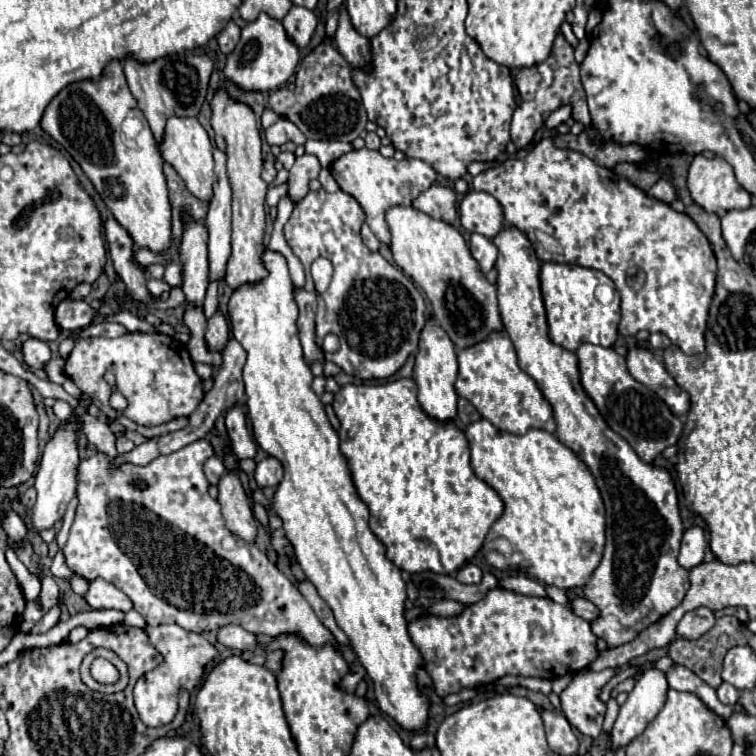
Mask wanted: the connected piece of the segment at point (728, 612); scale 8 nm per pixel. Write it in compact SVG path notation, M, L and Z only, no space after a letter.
M723 608L723 610L715 612L715 616L717 616L717 618L721 618L721 616L735 616L735 618L739 618L743 624L749 620L745 608Z

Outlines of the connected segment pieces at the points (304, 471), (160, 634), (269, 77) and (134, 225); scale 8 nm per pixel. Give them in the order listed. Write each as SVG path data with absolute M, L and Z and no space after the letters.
M265 250L263 262L269 270L269 276L257 286L245 284L233 292L229 300L229 320L235 340L247 352L247 362L243 368L247 394L245 404L253 424L255 440L269 456L277 458L285 470L285 476L273 498L273 512L283 520L283 530L307 580L317 588L319 596L333 610L339 628L351 640L353 652L373 680L379 708L405 732L415 732L429 724L429 698L421 692L417 682L417 672L423 668L423 658L407 632L403 608L407 598L405 582L401 578L401 570L391 564L391 560L387 560L385 546L369 530L369 508L363 504L355 490L347 458L339 450L339 436L329 424L321 400L311 390L313 374L303 358L301 342L297 336L297 304L293 298L293 282L289 278L287 262L281 254L269 250Z
M177 624L147 626L145 632L147 632L151 644L157 648L157 652L163 656L163 662L155 670L147 672L145 676L141 676L137 680L133 694L135 694L135 706L137 706L137 712L139 712L141 720L147 726L157 728L157 726L169 724L175 718L179 690L189 690L191 692L193 688L197 688L201 684L201 678L205 674L207 664L213 662L219 652L201 634L183 630Z
M261 14L255 22L249 22L243 28L239 44L231 54L227 54L223 74L227 80L231 80L237 88L245 92L271 92L287 84L287 80L295 72L297 62L299 50L287 38L283 24L279 20L269 18L267 14Z
M113 60L99 82L75 82L63 88L47 106L41 128L53 136L83 168L115 220L129 232L137 248L167 252L173 246L171 202L163 174L163 158L151 132L141 132L139 148L127 148L121 140L121 122L127 116L143 120L137 100L127 88L123 66Z

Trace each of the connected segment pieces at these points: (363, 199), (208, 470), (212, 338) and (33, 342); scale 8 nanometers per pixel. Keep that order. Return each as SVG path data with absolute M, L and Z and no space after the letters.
M361 148L361 150L351 150L349 154L337 158L331 164L331 174L339 188L347 194L351 194L359 206L365 210L365 222L373 230L373 234L389 244L389 228L385 224L385 210L395 206L395 204L411 204L421 192L425 192L433 182L437 172L433 170L431 164L423 160L395 160L395 158L383 158L379 152Z
M211 456L207 462L205 462L205 476L211 484L217 484L219 482L219 476L225 472L225 466L223 466L223 460L219 456Z
M217 308L217 312L209 318L209 326L207 326L207 332L205 332L205 342L211 350L223 350L227 340L229 340L229 320Z
M29 338L23 342L23 360L33 370L43 370L47 362L51 362L51 348L47 342Z

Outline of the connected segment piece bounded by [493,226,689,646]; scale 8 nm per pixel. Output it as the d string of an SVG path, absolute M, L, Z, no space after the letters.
M505 226L499 236L493 238L493 244L499 250L495 262L495 268L499 268L499 314L515 344L519 366L539 384L545 400L553 408L557 438L565 446L577 446L607 508L607 544L601 564L585 586L585 598L601 610L601 616L591 622L593 632L609 646L619 646L631 642L643 628L669 614L687 592L689 572L677 564L683 538L677 490L669 472L641 462L635 450L605 424L579 382L577 356L549 340L539 290L541 262L527 236L515 226Z

